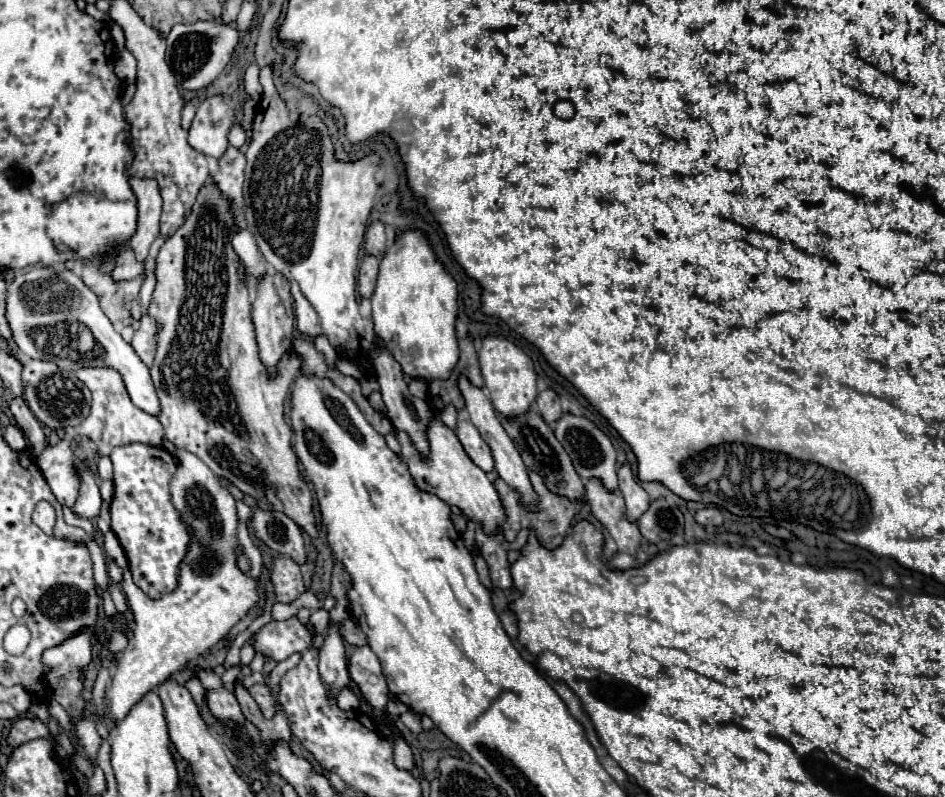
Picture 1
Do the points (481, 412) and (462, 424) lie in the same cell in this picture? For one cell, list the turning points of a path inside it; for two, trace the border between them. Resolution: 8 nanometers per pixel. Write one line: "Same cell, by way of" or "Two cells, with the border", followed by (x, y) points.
Two cells, with the border (464, 416), (477, 427), (479, 435), (491, 448), (495, 462), (494, 469)

